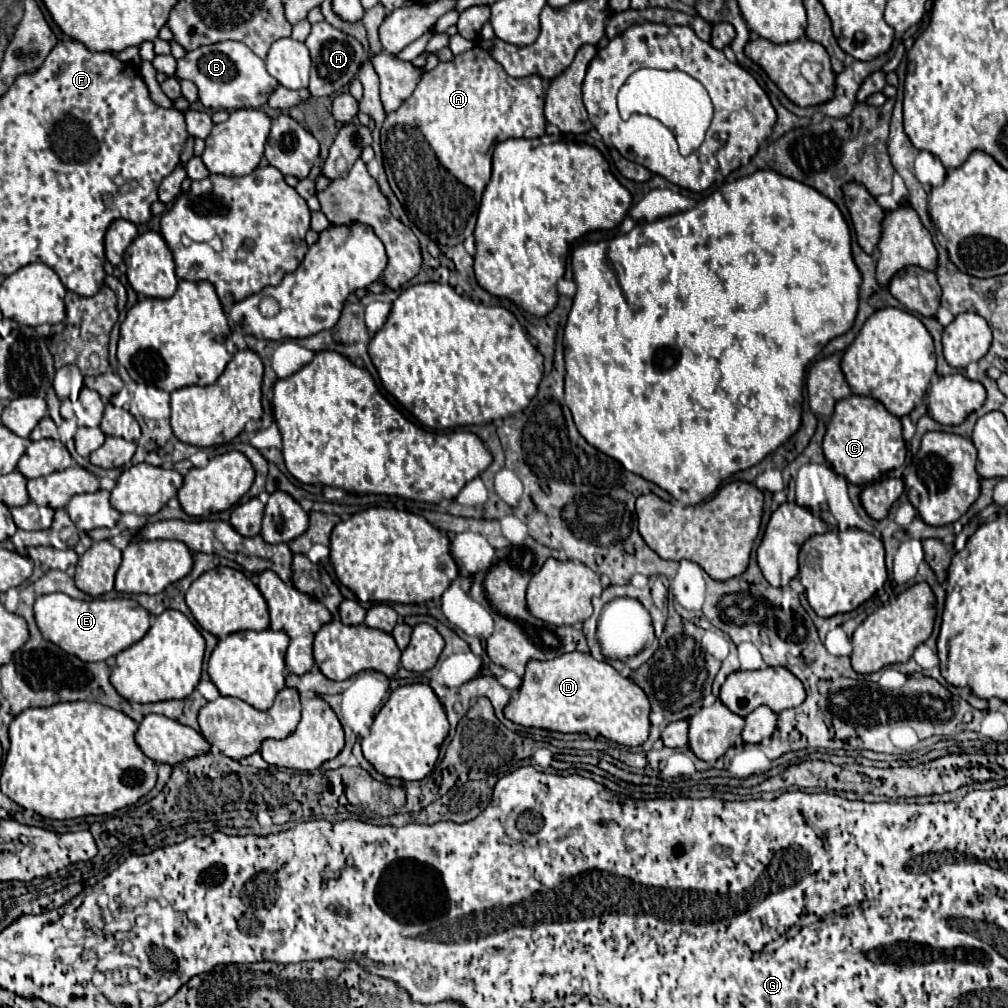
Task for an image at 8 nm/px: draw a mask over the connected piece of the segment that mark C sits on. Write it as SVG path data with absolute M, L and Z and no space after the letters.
M849 395L835 405L831 423L823 439L823 453L831 469L843 475L853 485L877 481L881 475L897 469L905 461L905 441L901 435L901 421L891 415L883 403L865 395Z

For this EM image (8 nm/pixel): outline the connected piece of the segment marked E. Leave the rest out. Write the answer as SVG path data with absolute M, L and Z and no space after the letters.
M47 593L41 595L35 601L35 621L37 627L41 629L43 637L55 645L59 645L63 651L77 655L81 661L105 661L107 657L113 657L127 649L129 645L137 643L151 625L151 615L147 613L145 607L141 607L133 599L91 599L91 601L81 601L81 599L71 599L69 595L63 593Z

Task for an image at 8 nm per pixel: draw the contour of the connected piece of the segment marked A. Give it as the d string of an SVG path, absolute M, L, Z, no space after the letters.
M473 47L461 55L455 55L451 61L441 61L433 71L425 71L421 81L417 83L415 91L411 93L409 99L405 99L401 103L401 107L393 113L387 115L383 129L381 129L381 151L383 151L383 161L385 161L385 171L387 171L387 179L389 185L393 189L393 193L397 195L397 199L401 201L403 209L407 211L407 217L425 233L429 235L433 241L441 243L441 245L457 245L463 243L475 229L475 221L477 221L477 209L483 197L483 191L491 179L491 149L495 147L495 143L505 141L509 137L541 137L545 133L545 125L547 119L543 115L543 99L545 99L545 89L543 89L543 79L539 75L531 75L531 77L523 77L523 79L515 79L509 77L503 67L499 67L499 63L495 63L495 59L491 59L491 55L481 49L481 47Z

